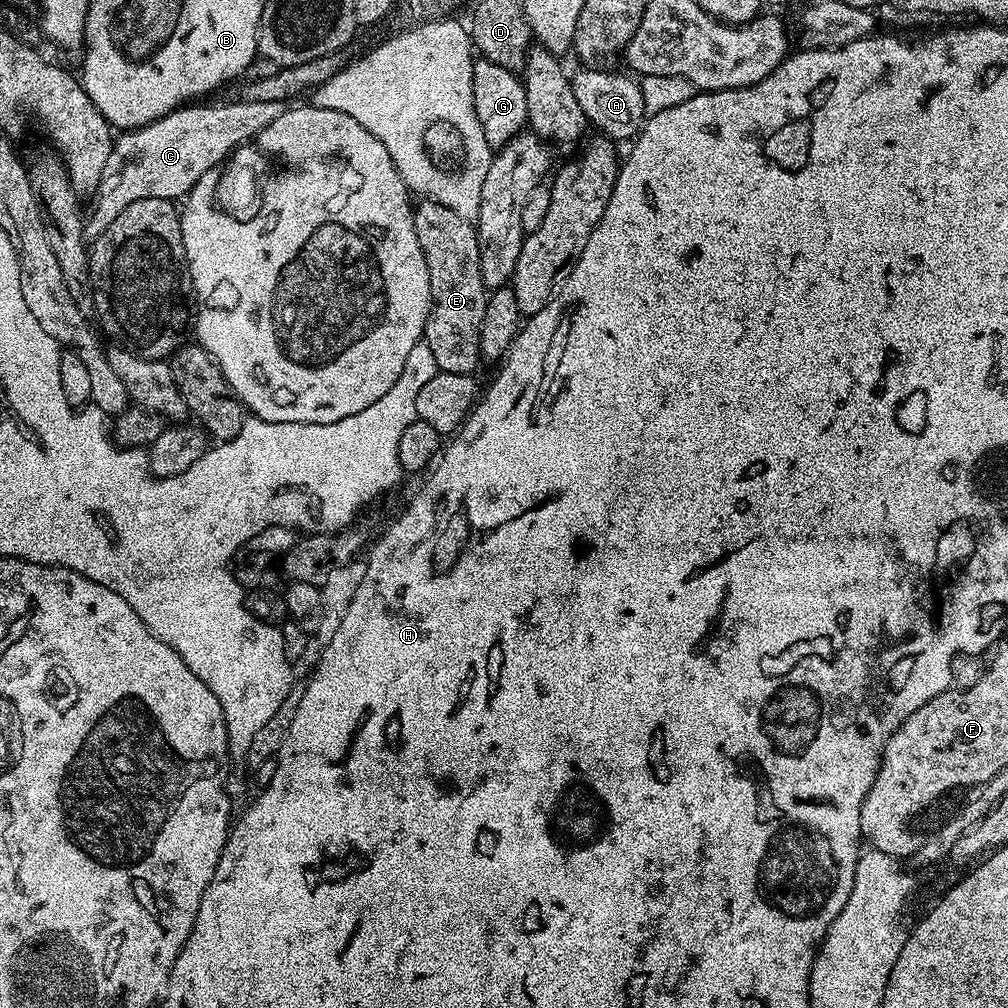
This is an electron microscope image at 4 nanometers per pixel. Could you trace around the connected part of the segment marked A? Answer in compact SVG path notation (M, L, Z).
M587 66L581 67L579 70L581 72L573 71L570 79L574 98L578 98L578 106L582 106L582 114L588 120L589 125L593 129L596 127L597 133L607 136L613 142L628 139L631 141L639 133L646 119L639 83L631 75L628 77L623 76L620 72L612 72L616 70Z

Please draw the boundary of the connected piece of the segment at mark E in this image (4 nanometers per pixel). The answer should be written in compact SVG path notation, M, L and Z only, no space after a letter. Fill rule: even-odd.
M427 198L415 205L412 213L414 230L418 234L418 246L426 258L430 274L430 310L422 337L430 346L434 362L441 372L472 374L482 364L480 331L482 314L486 314L488 292L482 282L480 265L480 240L476 236L475 223L463 220L450 206Z

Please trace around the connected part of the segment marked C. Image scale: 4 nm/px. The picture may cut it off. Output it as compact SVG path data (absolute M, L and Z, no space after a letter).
M233 98L229 104L208 105L204 105L204 102L196 102L191 106L178 107L170 114L166 114L141 128L121 131L115 137L112 145L112 160L116 162L118 160L132 161L122 165L117 172L115 170L109 171L101 178L100 185L96 187L94 195L91 197L91 199L93 198L92 213L89 211L86 216L85 237L101 236L106 230L106 226L110 222L114 222L114 218L118 218L118 214L122 214L122 210L126 210L126 206L130 206L130 202L138 202L142 198L162 198L176 202L187 197L190 189L198 182L198 178L202 178L202 174L212 172L215 169L215 164L217 166L223 165L237 148L247 145L259 137L260 132L270 122L274 122L274 118L278 118L278 114L282 114L285 107L286 104L283 100L278 102L246 102L239 98Z

